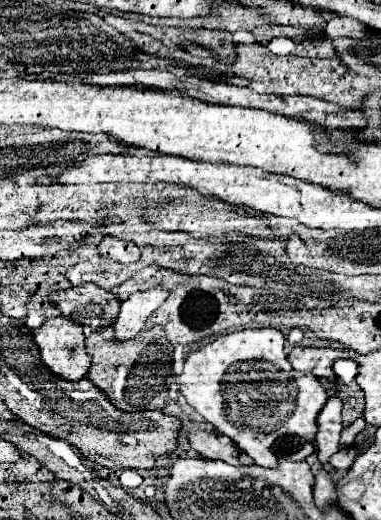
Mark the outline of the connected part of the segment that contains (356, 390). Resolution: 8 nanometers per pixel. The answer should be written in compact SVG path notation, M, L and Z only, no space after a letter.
M337 382L335 388L337 388L339 398L343 400L343 426L349 426L363 412L363 406L365 406L363 390L355 382L351 382L351 384Z

